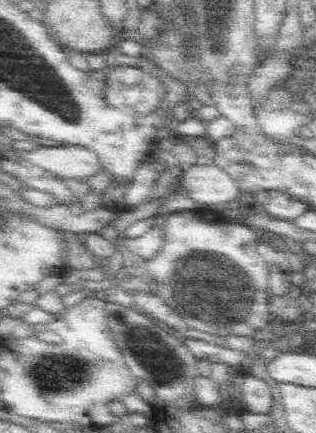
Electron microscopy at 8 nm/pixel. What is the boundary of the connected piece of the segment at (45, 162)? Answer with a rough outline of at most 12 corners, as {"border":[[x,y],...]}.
{"border":[[84,146],[16,150],[61,179],[88,180],[102,168]]}

